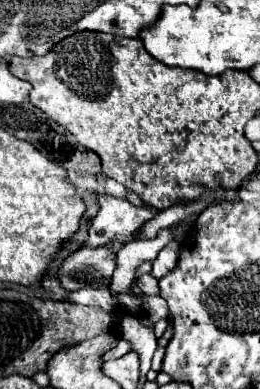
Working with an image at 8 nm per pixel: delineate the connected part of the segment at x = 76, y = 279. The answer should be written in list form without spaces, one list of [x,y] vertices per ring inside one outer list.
[[[82,247],[70,255],[60,269],[60,283],[68,291],[110,285],[116,269],[116,253],[110,247]]]

